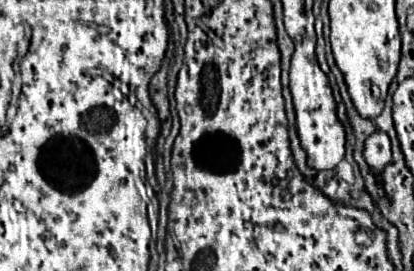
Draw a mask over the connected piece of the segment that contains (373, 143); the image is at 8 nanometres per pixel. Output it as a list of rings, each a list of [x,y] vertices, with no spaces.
[[[375,131],[365,143],[363,157],[375,173],[381,173],[381,169],[391,161],[391,139],[389,139],[389,135],[383,131]]]

